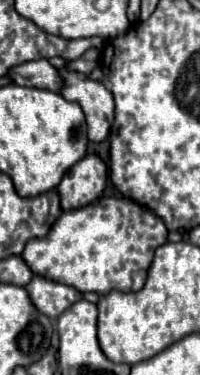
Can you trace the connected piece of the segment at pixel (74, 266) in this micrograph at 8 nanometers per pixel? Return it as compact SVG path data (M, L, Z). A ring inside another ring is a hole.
M102 197L96 203L76 209L76 211L64 211L56 223L50 227L48 235L42 239L32 239L26 243L22 251L22 259L32 269L34 275L46 277L48 281L70 285L78 291L94 291L98 295L104 295L112 289L116 291L138 291L144 285L146 271L152 263L152 255L156 247L166 243L166 227L164 223L146 207L140 207L138 203L124 199L124 197Z

